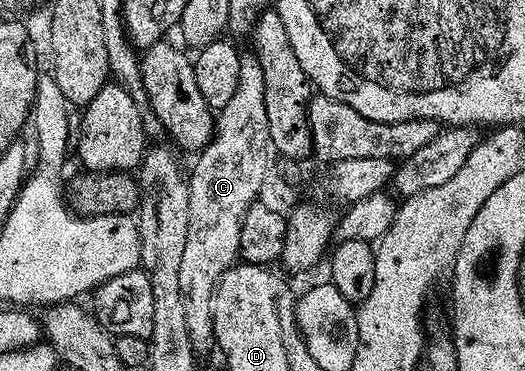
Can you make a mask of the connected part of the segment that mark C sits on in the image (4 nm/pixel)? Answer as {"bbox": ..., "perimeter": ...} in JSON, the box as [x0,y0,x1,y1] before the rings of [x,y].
{"bbox":[179,55,271,354],"perimeter":[[[242,55],[239,66],[239,82],[235,86],[235,94],[231,94],[227,106],[223,106],[215,116],[213,137],[209,145],[196,153],[193,172],[188,173],[189,182],[189,221],[187,222],[187,243],[183,249],[183,259],[179,265],[179,294],[183,294],[183,315],[187,318],[187,338],[191,338],[191,346],[197,354],[203,354],[214,347],[213,339],[213,299],[217,284],[223,274],[238,263],[241,255],[239,234],[243,226],[243,218],[254,200],[262,195],[261,187],[265,184],[269,172],[271,176],[271,145],[267,130],[267,102],[263,86],[263,70],[259,66],[256,55]]]}

